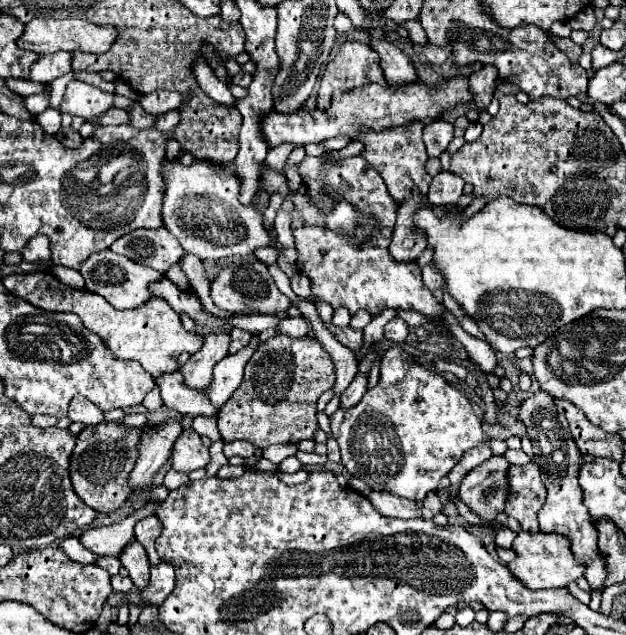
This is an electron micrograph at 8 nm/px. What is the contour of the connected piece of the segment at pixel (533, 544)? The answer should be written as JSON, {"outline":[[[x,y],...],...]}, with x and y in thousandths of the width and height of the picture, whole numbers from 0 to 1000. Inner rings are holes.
{"outline":[[[812,814],[812,830],[824,836],[824,849],[818,865],[827,871],[827,880],[812,887],[812,896],[840,921],[850,928],[875,928],[875,924],[907,924],[923,909],[933,906],[936,887],[923,883],[917,868],[911,865],[911,852],[901,843],[888,839],[837,839],[824,817]]]}

